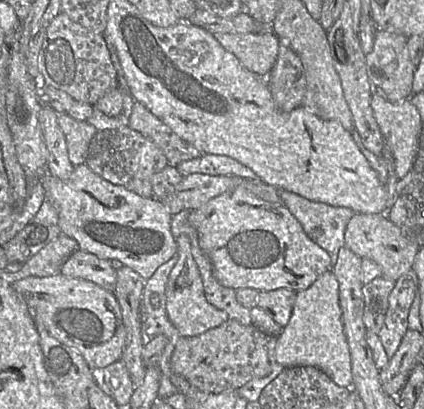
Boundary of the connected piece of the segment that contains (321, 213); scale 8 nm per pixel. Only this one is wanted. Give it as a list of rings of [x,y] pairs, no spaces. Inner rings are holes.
[[[280,190],[279,197],[308,237],[331,255],[334,264],[338,251],[345,246],[346,226],[356,213],[347,207],[311,201],[285,190]]]

